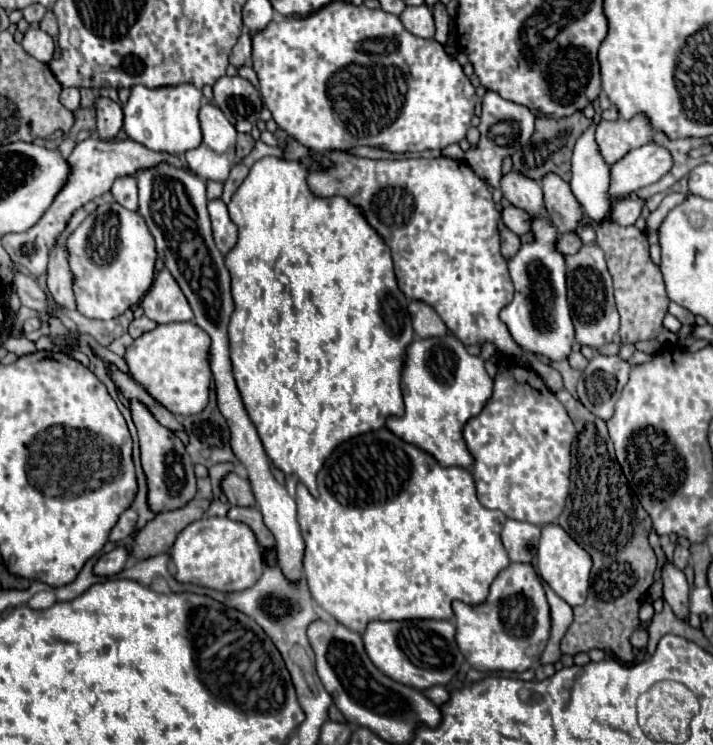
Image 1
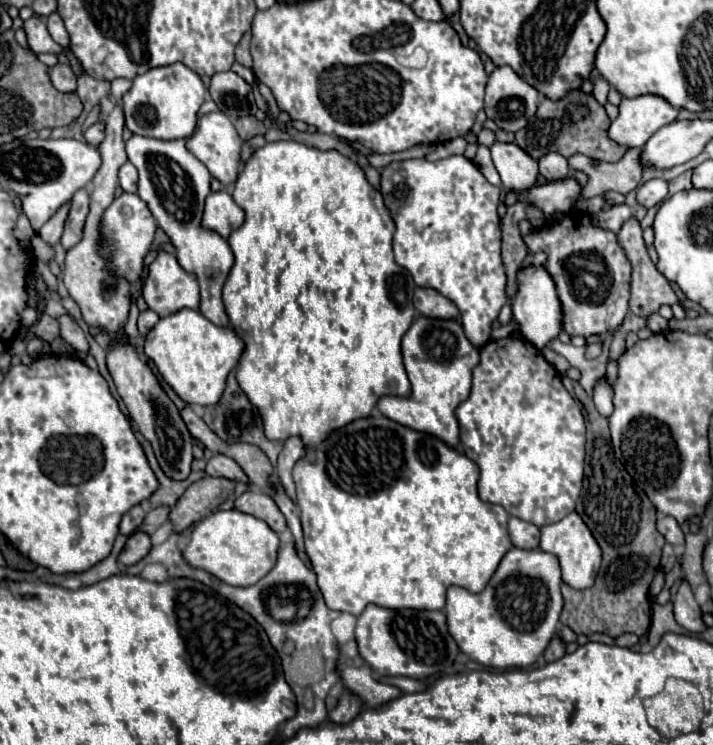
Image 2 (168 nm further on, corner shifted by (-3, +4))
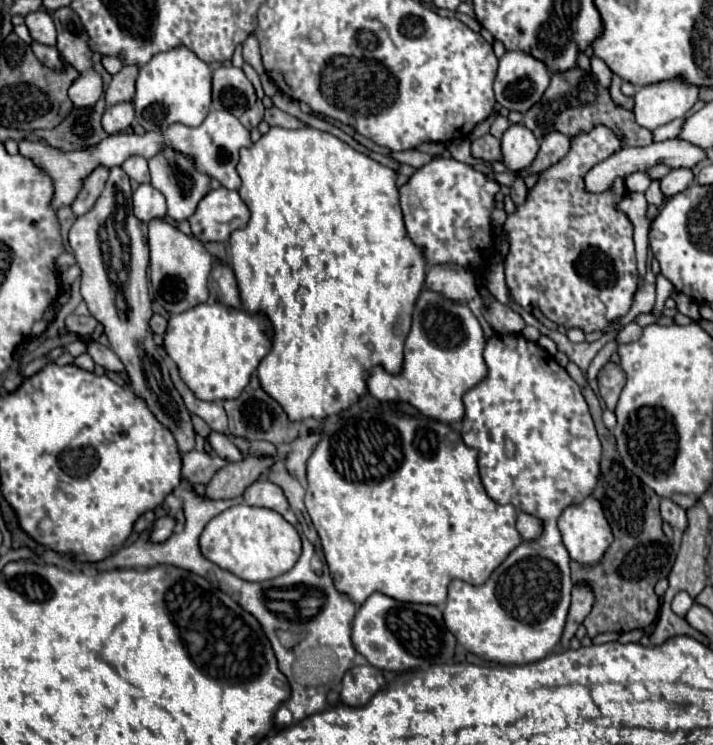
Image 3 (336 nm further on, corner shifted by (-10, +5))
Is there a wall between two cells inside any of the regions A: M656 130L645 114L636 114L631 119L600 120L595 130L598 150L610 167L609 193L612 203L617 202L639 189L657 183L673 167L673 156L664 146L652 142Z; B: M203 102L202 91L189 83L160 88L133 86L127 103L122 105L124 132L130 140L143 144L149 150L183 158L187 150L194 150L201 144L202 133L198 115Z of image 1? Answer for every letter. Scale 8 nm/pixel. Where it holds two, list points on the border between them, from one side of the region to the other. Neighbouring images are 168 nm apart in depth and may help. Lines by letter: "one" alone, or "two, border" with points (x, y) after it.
A: two, border (651, 141), (631, 149), (610, 167)
B: one

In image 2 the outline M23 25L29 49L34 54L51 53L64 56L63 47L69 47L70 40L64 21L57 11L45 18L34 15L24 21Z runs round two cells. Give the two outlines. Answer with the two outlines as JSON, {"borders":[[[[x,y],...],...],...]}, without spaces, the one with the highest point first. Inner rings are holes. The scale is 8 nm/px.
{"borders":[[[[54,11],[54,13],[49,14],[49,16],[44,19],[52,38],[54,38],[60,46],[69,47],[70,40],[68,31],[65,28],[64,21],[62,21],[60,14],[57,14],[57,11]]],[[[34,15],[24,21],[23,25],[29,49],[34,54],[51,53],[60,57],[64,56],[63,47],[52,38],[43,17]]]]}

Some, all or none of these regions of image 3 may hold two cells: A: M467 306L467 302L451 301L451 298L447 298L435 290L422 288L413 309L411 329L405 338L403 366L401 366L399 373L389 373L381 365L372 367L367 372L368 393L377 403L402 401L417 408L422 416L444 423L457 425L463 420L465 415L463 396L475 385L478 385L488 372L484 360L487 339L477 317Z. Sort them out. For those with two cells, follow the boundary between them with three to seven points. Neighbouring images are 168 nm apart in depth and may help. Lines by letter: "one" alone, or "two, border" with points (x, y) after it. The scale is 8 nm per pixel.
A: one

